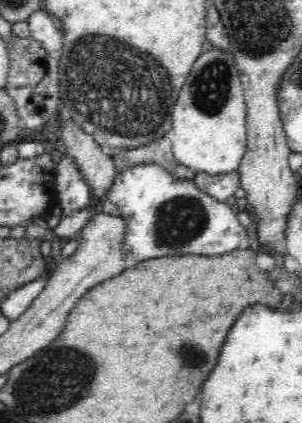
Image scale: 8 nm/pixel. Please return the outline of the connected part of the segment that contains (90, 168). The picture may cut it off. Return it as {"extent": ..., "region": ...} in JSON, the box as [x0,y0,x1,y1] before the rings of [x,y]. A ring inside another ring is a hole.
{"extent":[58,116,116,198],"region":[[[68,116],[58,131],[64,150],[73,159],[79,172],[84,177],[92,194],[103,198],[103,194],[110,188],[116,172],[114,161],[109,153],[92,138],[92,135],[77,126]]]}

